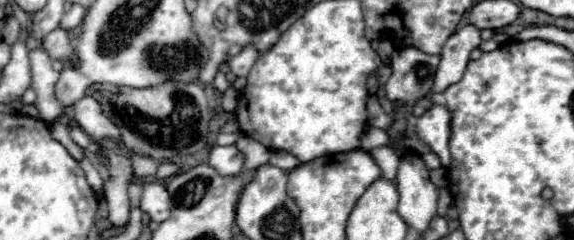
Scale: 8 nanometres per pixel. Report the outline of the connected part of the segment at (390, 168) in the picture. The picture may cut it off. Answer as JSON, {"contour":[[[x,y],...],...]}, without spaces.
{"contour":[[[377,147],[377,149],[371,151],[371,155],[373,155],[375,163],[381,167],[381,171],[383,171],[383,179],[395,183],[400,161],[400,157],[395,155],[395,151],[391,151],[391,147]]]}

